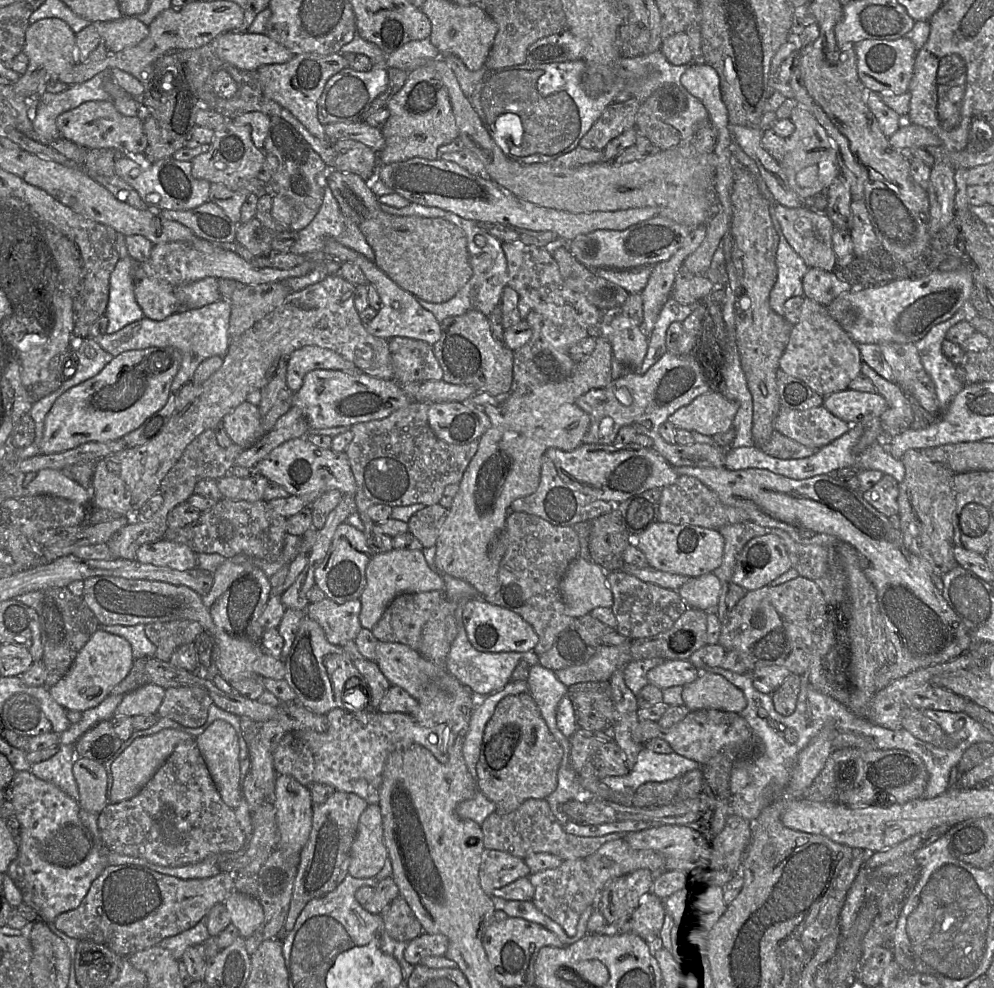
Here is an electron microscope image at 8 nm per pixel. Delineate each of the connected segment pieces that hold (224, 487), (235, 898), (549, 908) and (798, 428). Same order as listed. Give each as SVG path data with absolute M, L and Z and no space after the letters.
M226 474L217 480L217 485L223 498L256 502L264 499L264 491L269 480L260 475L254 477L236 477Z
M233 891L224 902L234 925L244 939L250 937L262 924L264 913L256 898Z
M584 860L563 861L555 869L547 869L529 875L529 881L535 888L532 899L534 906L544 915L560 925L569 937L573 937L581 914L597 901L598 890L587 872Z
M781 405L773 426L776 431L802 445L821 448L840 438L851 425L823 405L807 410L794 410Z

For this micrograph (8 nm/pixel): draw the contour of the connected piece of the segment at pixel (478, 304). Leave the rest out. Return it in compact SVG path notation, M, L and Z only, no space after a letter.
M409 203L403 208L395 208L380 204L381 209L396 216L421 216L427 218L443 218L458 226L466 236L469 263L472 268L472 276L466 284L448 301L442 303L431 303L415 297L417 302L426 310L431 312L437 321L441 323L444 319L459 316L469 310L478 310L488 316L496 306L500 306L502 292L509 283L507 273L507 261L502 249L502 241L482 229L478 222L462 218L452 212L437 207L427 207L416 203Z

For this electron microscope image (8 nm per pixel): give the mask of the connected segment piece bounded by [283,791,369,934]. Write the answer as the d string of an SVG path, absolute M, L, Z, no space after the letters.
M335 791L324 803L313 805L312 826L308 841L300 853L283 934L293 929L299 914L310 900L333 891L348 874L351 846L359 818L368 805L358 795L341 791Z

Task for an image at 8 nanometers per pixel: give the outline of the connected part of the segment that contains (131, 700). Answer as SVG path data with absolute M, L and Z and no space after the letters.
M147 683L124 694L123 699L117 706L114 715L136 716L157 714L164 695L165 689L163 687Z

